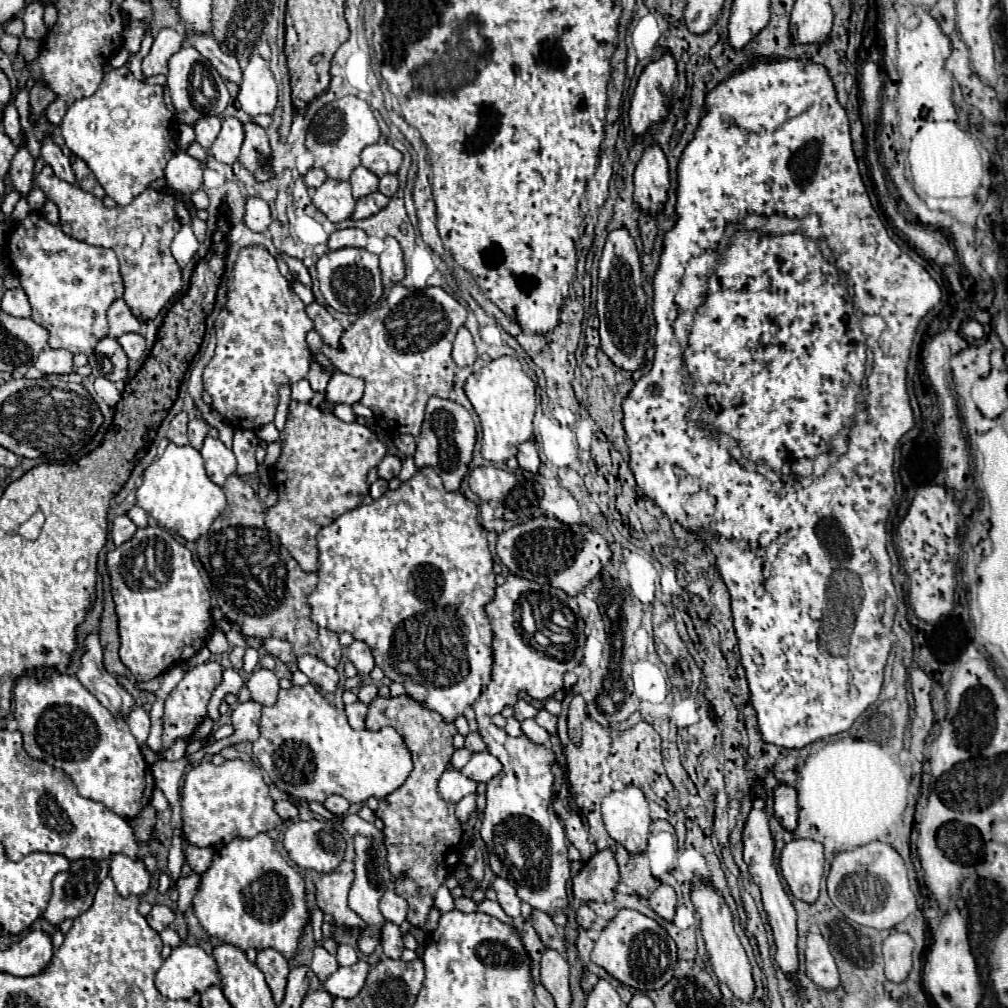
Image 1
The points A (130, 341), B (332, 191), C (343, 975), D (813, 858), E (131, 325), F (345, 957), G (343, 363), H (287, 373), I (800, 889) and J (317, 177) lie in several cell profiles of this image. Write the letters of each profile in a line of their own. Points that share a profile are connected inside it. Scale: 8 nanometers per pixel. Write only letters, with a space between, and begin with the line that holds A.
A
B
C
D I
E
F
G
H
J

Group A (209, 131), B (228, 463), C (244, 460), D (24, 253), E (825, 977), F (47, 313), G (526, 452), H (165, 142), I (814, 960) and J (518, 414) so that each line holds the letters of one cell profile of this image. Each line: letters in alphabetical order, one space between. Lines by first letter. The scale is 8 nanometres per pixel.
A
B
C
D F
E I
G
H
J

